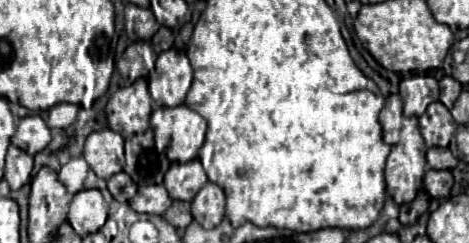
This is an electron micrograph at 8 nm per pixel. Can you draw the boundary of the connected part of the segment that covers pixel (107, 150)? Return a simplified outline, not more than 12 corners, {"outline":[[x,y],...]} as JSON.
{"outline":[[91,132],[83,158],[99,178],[125,164],[123,136]]}

